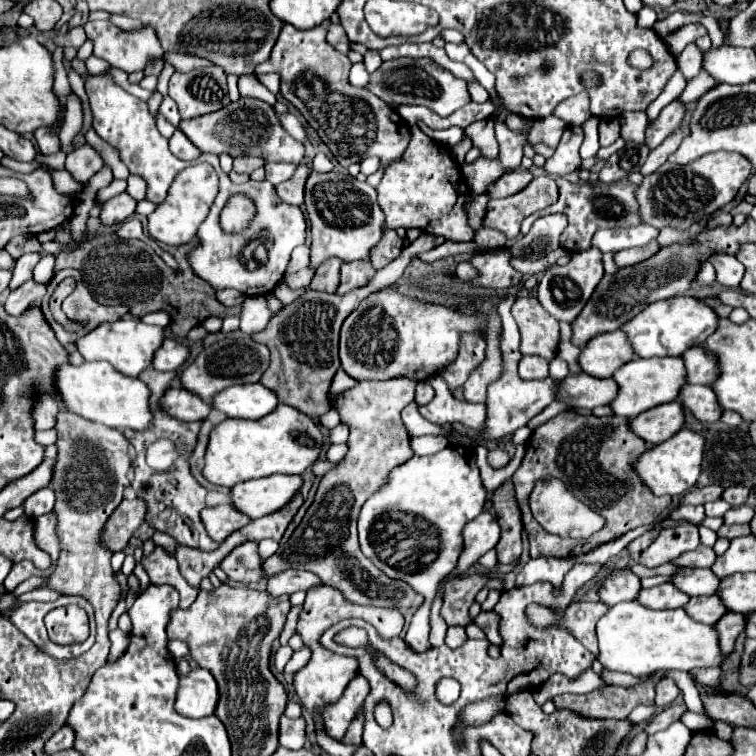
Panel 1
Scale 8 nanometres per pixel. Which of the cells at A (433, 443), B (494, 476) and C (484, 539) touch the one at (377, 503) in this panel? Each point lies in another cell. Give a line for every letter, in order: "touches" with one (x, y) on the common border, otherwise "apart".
A: touches (433, 453)
B: touches (479, 471)
C: touches (463, 542)

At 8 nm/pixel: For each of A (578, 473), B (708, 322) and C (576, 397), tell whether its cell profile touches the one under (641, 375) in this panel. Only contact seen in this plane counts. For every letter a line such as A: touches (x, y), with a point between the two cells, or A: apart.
A: touches (622, 415)
B: touches (658, 356)
C: touches (618, 389)

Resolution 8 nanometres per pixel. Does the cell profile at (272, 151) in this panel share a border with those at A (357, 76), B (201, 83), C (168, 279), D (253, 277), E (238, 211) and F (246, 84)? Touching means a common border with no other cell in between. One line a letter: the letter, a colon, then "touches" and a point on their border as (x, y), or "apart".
A: apart
B: touches (206, 113)
C: apart
D: touches (211, 153)
E: apart
F: touches (258, 99)

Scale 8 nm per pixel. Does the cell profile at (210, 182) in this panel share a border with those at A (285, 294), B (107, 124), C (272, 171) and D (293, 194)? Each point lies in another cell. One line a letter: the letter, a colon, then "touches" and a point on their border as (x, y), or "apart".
A: apart
B: touches (173, 182)
C: apart
D: apart

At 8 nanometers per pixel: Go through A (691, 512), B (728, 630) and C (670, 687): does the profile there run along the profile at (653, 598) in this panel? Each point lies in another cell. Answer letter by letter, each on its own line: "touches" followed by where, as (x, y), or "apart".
A: apart
B: apart
C: apart

